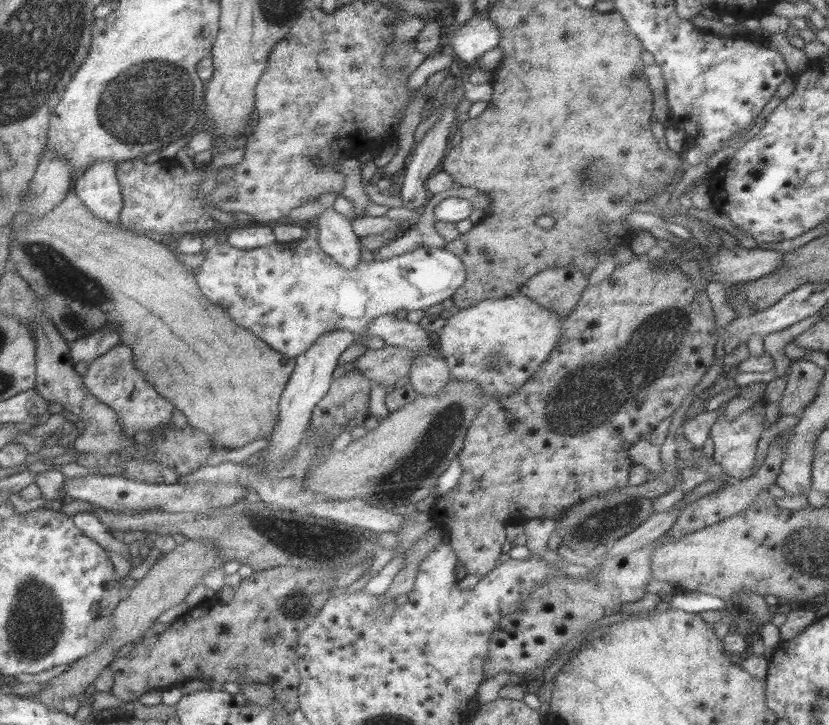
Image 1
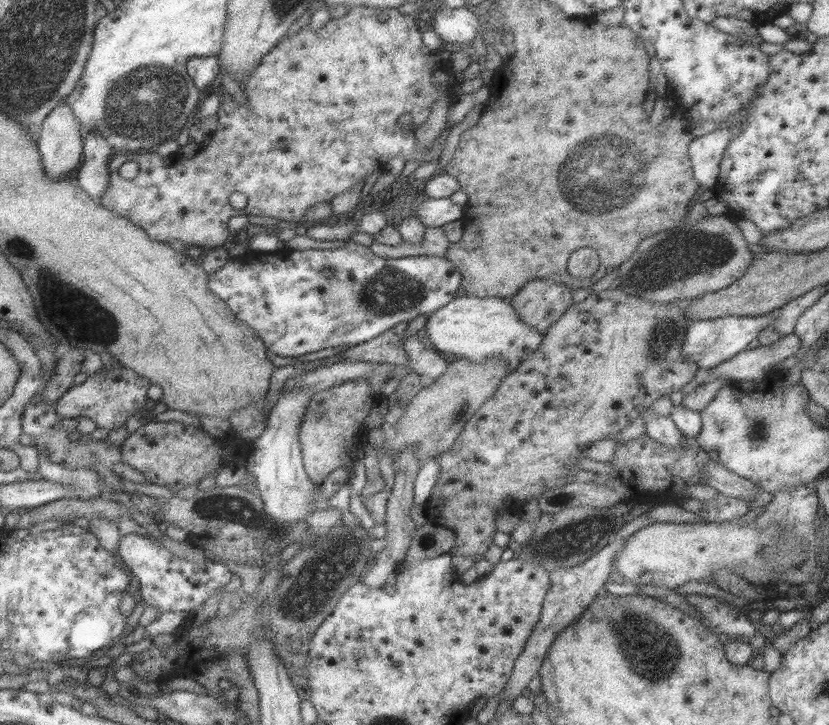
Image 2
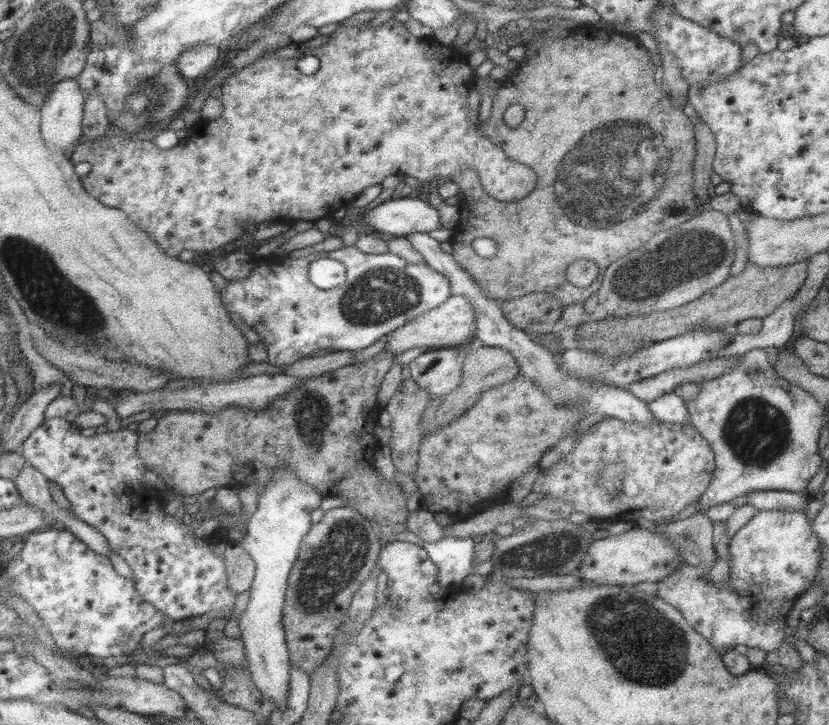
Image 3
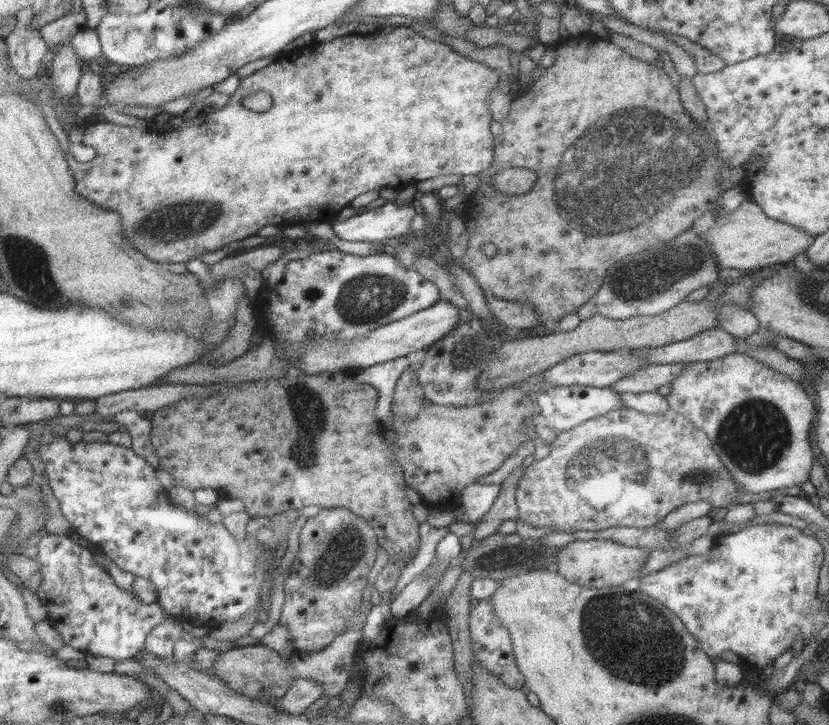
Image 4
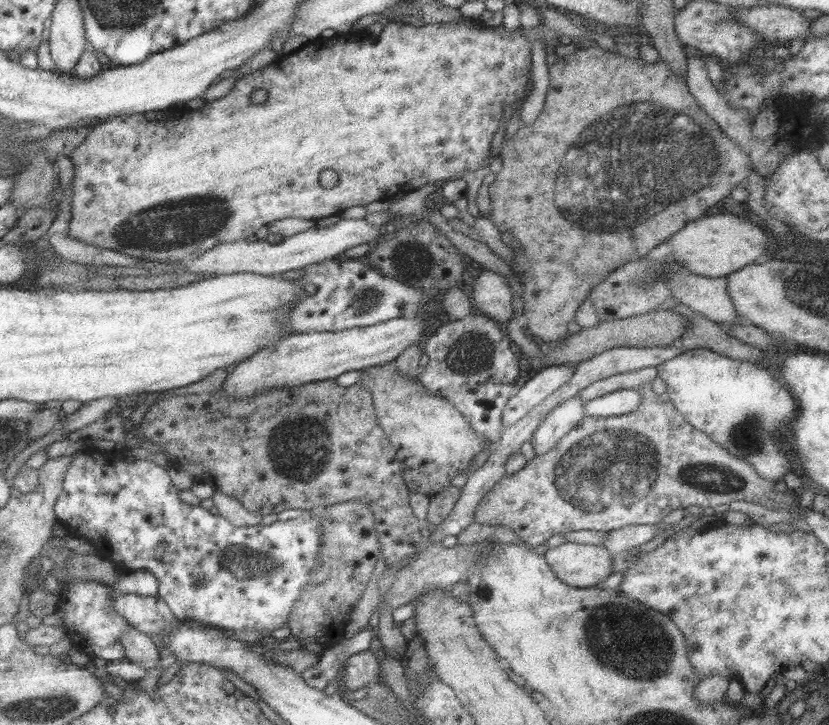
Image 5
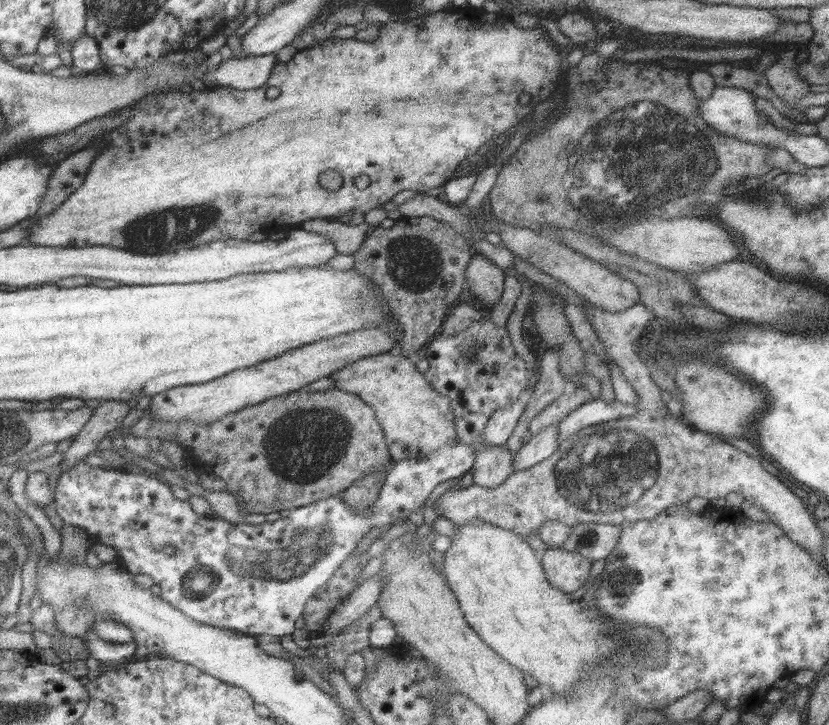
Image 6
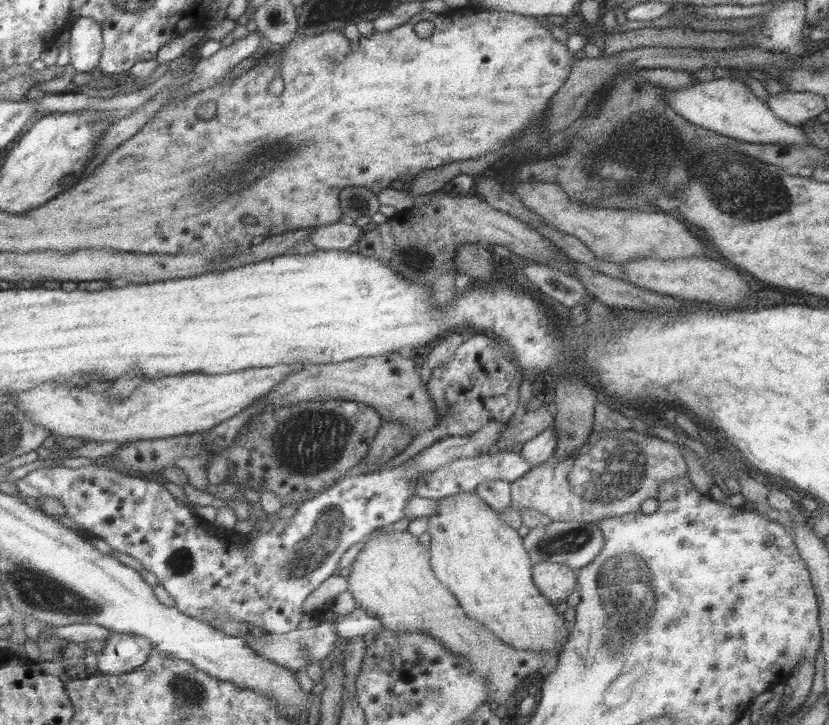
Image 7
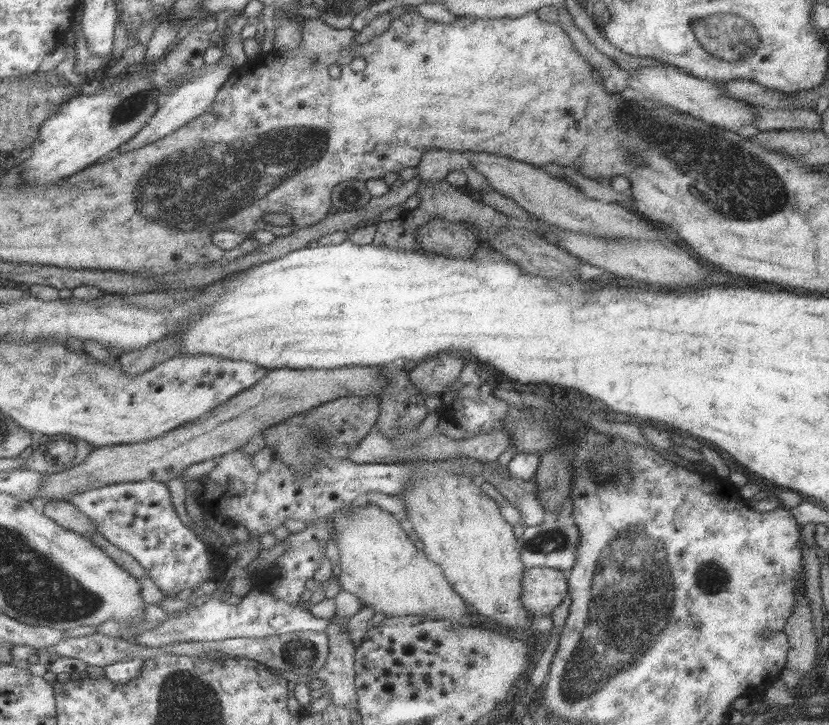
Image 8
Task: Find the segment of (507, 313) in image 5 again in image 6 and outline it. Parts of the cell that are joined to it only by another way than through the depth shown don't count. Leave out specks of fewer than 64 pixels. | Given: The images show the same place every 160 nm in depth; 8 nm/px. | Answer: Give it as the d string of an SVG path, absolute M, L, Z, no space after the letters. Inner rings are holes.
M473 252L472 257L464 268L464 277L470 291L481 300L483 305L493 308L494 304L501 302L502 290L504 289L504 274L507 271L499 268L496 264L493 264L487 257L480 255L477 252Z

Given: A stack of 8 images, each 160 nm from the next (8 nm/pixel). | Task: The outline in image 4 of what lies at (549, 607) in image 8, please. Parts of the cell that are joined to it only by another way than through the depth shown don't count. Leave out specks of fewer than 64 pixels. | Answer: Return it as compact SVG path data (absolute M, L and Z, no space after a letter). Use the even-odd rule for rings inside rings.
M575 539L563 546L555 558L556 573L562 576L565 581L577 584L581 587L602 588L615 587L619 589L621 584L636 577L641 570L647 552L639 547L627 547L623 544L617 544L613 540L590 539L586 542Z

